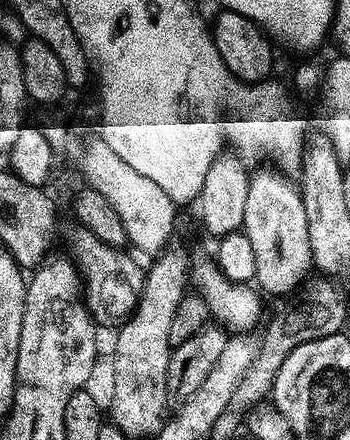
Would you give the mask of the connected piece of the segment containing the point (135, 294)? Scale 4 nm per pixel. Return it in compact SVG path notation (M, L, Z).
M80 227L74 229L74 233L69 237L67 253L83 278L83 300L89 307L89 314L98 326L120 327L137 310L137 301L145 286L146 270L137 266L132 252L95 239L90 229Z

